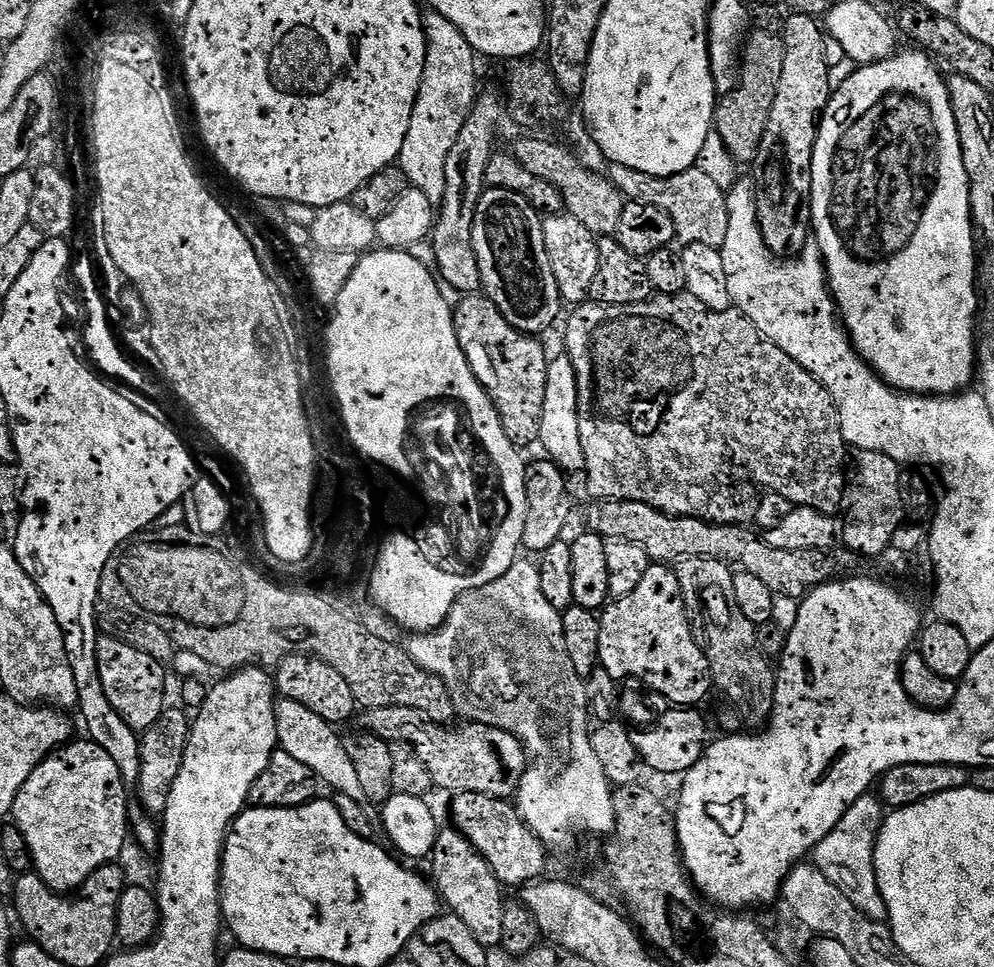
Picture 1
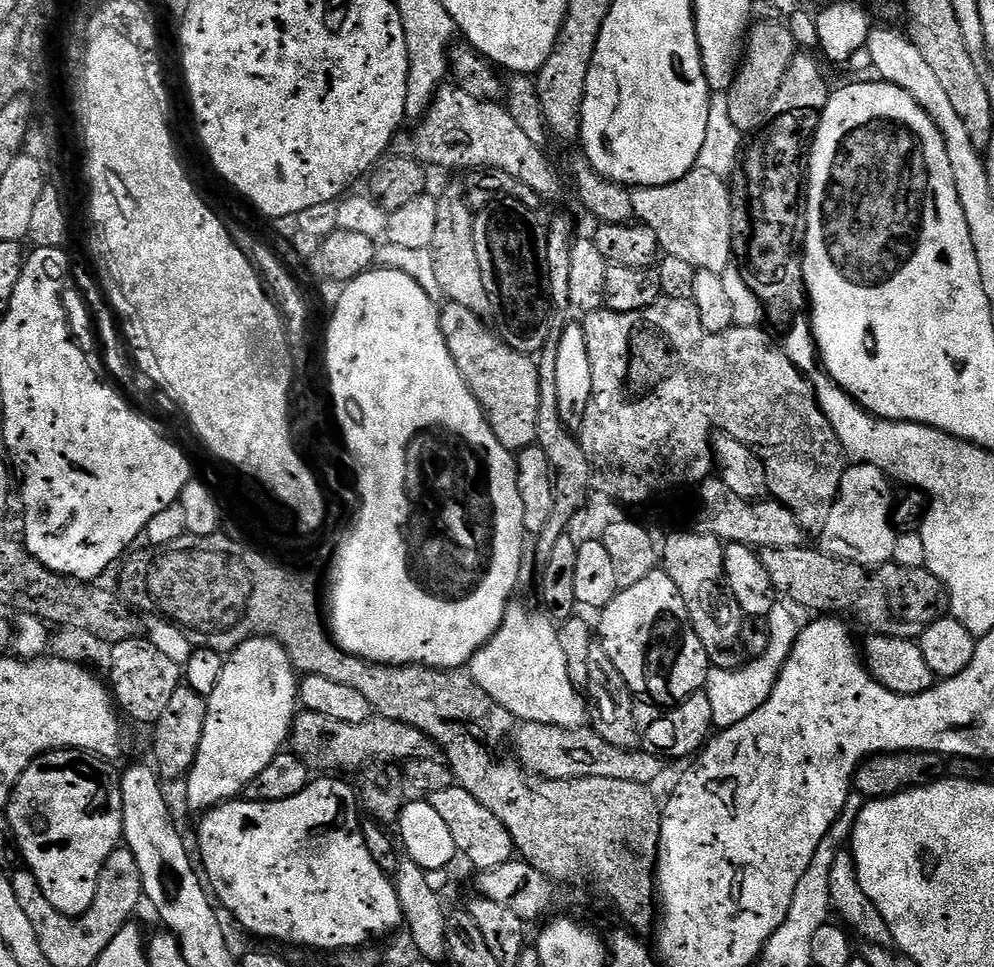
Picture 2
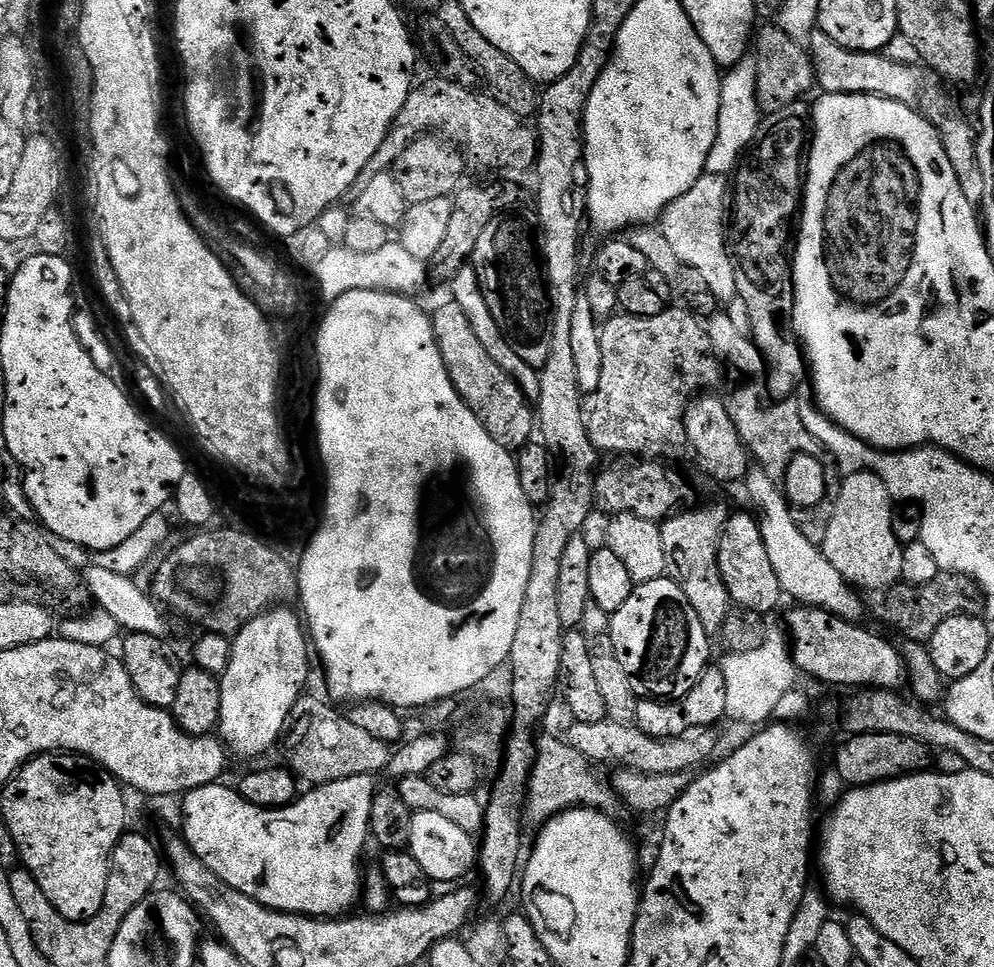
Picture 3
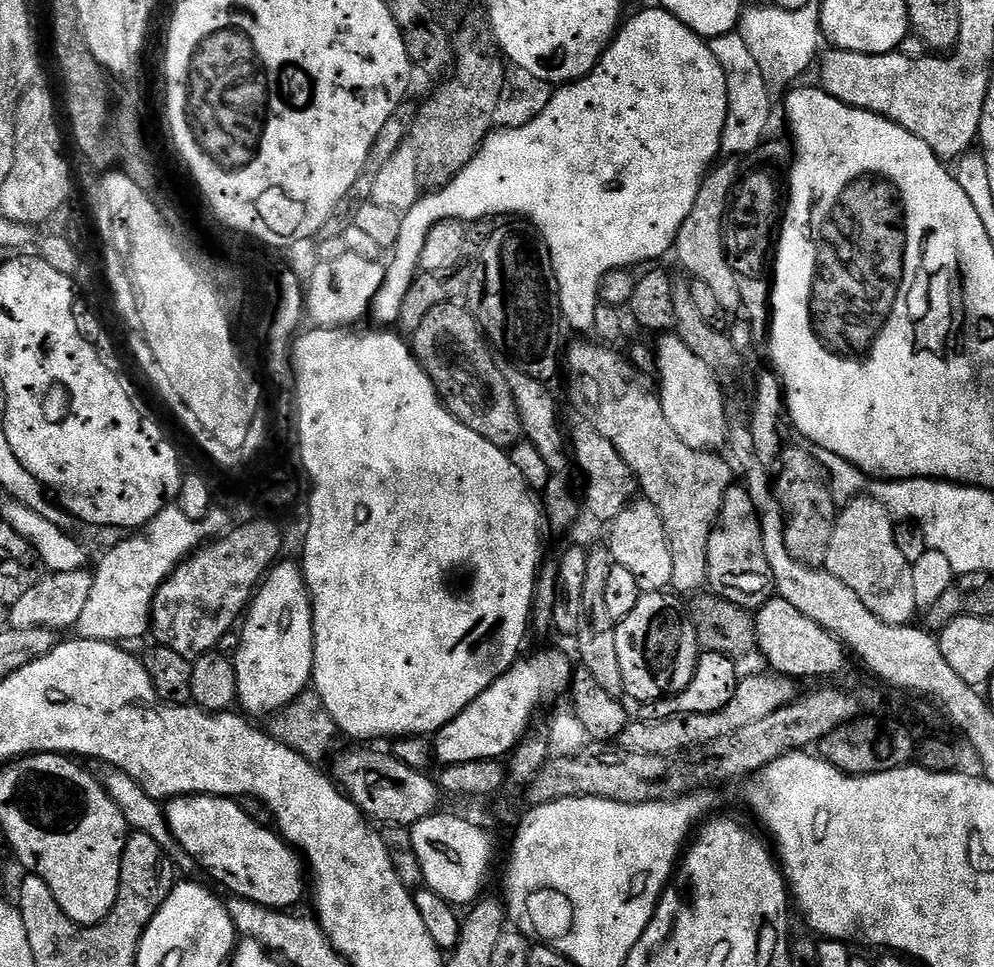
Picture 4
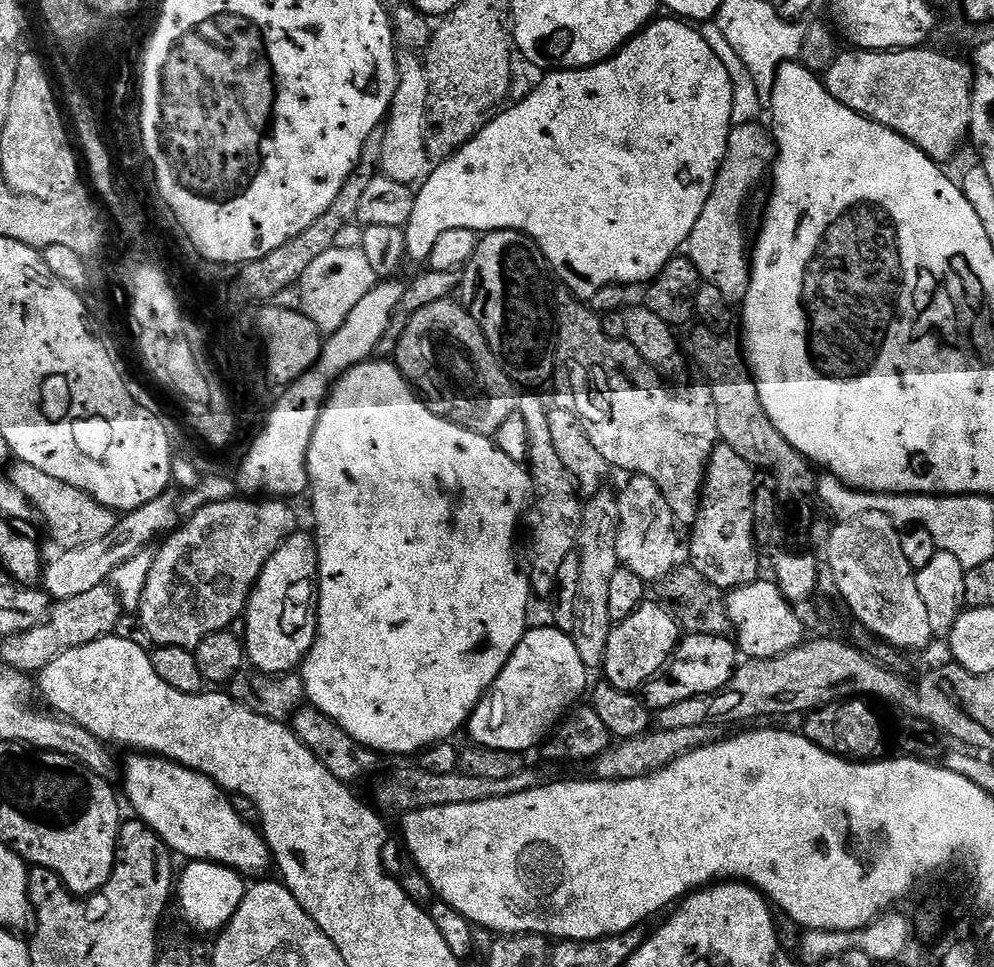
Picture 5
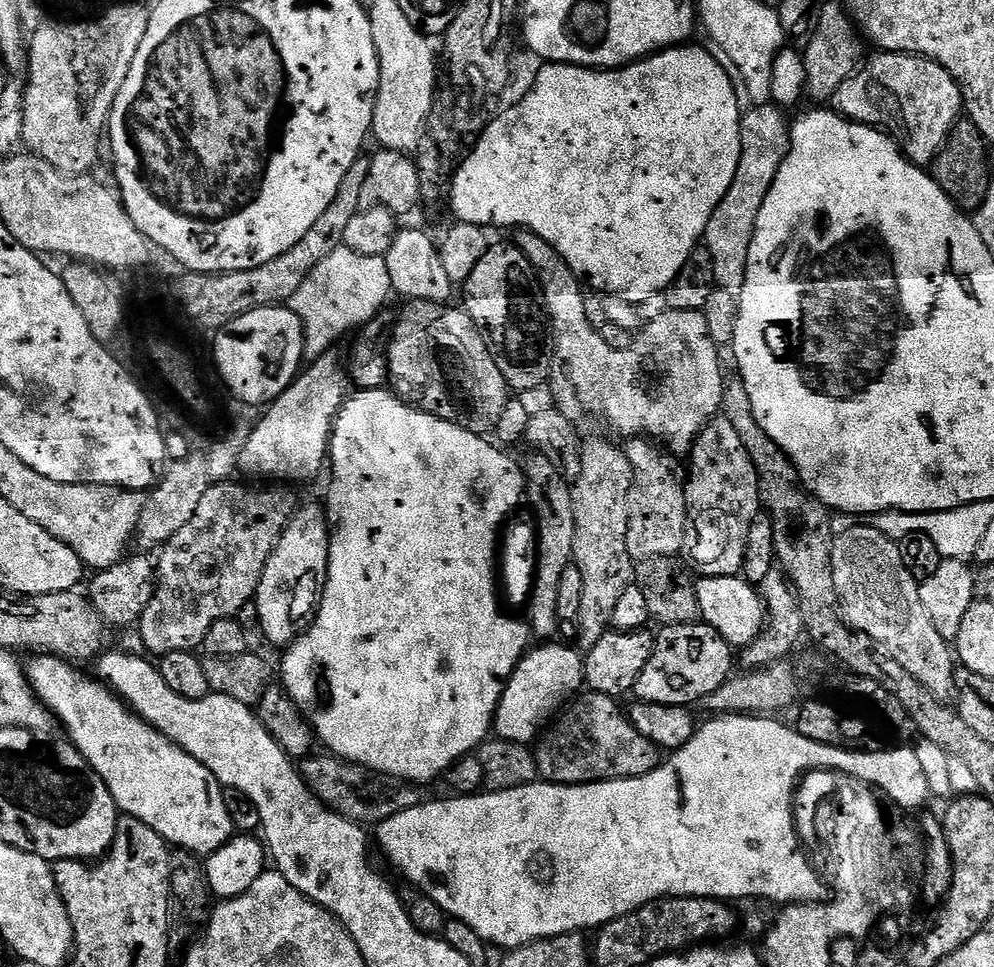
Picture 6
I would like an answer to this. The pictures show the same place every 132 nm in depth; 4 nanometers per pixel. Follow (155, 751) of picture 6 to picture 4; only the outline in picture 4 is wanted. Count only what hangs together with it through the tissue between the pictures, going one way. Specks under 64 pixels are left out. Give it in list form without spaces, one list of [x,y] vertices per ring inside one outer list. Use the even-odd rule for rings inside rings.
[[[207,794],[173,796],[167,801],[166,815],[176,841],[196,859],[201,869],[205,868],[222,887],[229,888],[233,897],[260,904],[263,908],[288,910],[293,907],[291,904],[303,898],[304,892],[306,896],[306,876],[302,871],[301,857],[279,831],[254,822],[254,818],[246,815],[235,799]]]

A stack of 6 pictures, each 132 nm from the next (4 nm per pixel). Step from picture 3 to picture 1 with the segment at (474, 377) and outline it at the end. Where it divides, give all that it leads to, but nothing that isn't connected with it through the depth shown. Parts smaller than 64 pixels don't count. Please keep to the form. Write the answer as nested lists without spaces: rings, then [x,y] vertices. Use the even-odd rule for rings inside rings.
[[[483,294],[465,295],[463,299],[461,299],[460,304],[453,311],[452,321],[454,322],[456,337],[460,343],[460,349],[462,350],[462,354],[466,354],[470,370],[476,375],[477,382],[488,392],[488,396],[492,400],[492,405],[498,410],[498,418],[502,418],[502,430],[506,430],[506,438],[510,438],[510,442],[517,450],[524,450],[524,448],[530,447],[532,443],[535,445],[537,441],[539,441],[540,431],[542,430],[542,406],[546,402],[546,374],[548,373],[549,353],[544,353],[544,348],[536,341],[539,339],[537,339],[535,335],[527,332],[520,332],[514,326],[510,326],[510,322],[506,322],[506,318],[502,318],[498,306],[494,306],[494,302]]]

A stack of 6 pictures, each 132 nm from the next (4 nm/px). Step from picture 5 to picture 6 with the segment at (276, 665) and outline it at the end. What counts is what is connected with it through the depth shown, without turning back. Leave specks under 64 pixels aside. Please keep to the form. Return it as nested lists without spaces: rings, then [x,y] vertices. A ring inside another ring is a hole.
[[[318,505],[301,507],[286,530],[278,538],[264,567],[264,577],[256,591],[254,609],[260,628],[272,644],[287,646],[307,632],[316,619],[316,609],[324,595],[324,581],[328,578],[328,542],[330,520]]]

